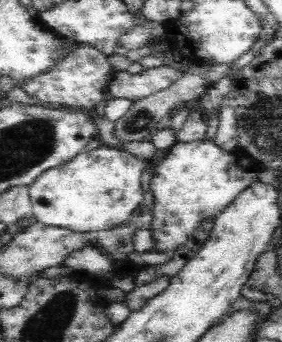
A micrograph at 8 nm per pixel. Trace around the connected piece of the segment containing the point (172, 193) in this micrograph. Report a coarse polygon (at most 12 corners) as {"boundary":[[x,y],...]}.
{"boundary":[[214,137],[154,169],[152,252],[184,246],[264,171]]}

